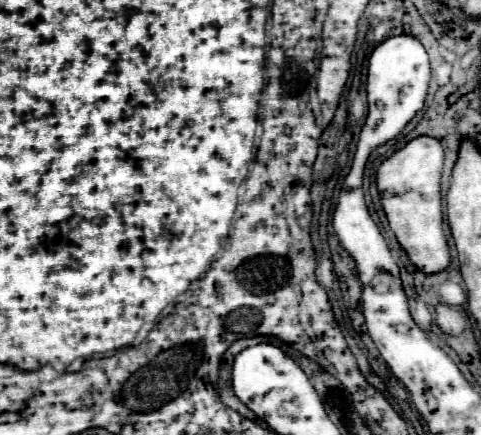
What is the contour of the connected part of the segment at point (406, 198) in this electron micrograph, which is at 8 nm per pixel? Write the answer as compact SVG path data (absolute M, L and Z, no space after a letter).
M415 137L403 149L393 153L381 163L377 171L377 187L381 193L381 205L389 219L389 227L395 233L399 245L405 249L411 263L423 273L439 273L449 267L449 245L443 233L443 205L441 174L444 151L433 137Z

